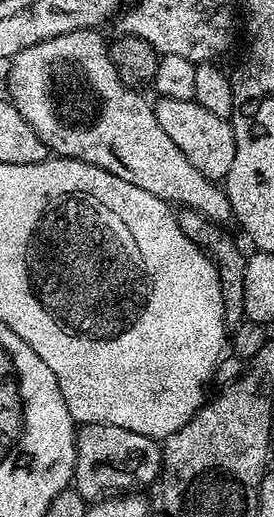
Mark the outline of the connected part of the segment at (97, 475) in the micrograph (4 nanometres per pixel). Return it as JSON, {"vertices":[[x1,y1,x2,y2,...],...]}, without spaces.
{"vertices":[[86,423,78,428,75,437,75,478,73,490,88,501,108,493,123,493,135,485,154,484,162,470,162,446,148,435,134,433,117,425]]}

